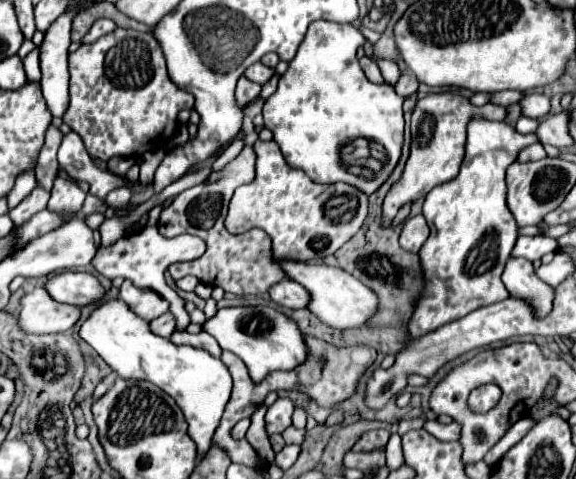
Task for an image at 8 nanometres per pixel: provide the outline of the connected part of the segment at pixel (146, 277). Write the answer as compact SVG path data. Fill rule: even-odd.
M148 225L132 235L126 235L122 239L118 239L114 245L110 247L100 247L92 265L94 269L106 277L106 279L116 279L116 277L122 277L122 279L128 279L132 281L136 287L144 287L144 289L152 289L156 291L158 295L162 295L168 303L170 303L170 313L176 317L176 323L178 323L178 329L186 329L190 325L190 317L184 309L184 301L176 295L174 289L170 289L164 281L164 271L172 265L172 263L178 263L178 261L190 261L190 259L196 259L204 253L204 241L196 235L180 235L180 237L174 237L174 239L166 239L158 233L158 227L156 225Z

